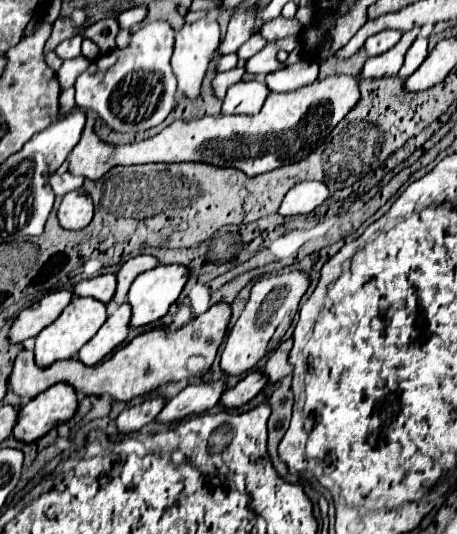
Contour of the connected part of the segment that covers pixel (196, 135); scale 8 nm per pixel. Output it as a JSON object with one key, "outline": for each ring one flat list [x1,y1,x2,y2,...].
{"outline":[[331,75,311,85,287,93,269,93,257,115,217,115,191,121,173,121,161,133,127,143,103,143,93,131,93,113,86,110,87,125,81,141,69,155,69,173,99,181,111,167,143,165,143,163,207,163,217,167,235,167,247,177,255,177,277,167,307,157,329,131,355,107,359,99,357,79,349,75]]}

